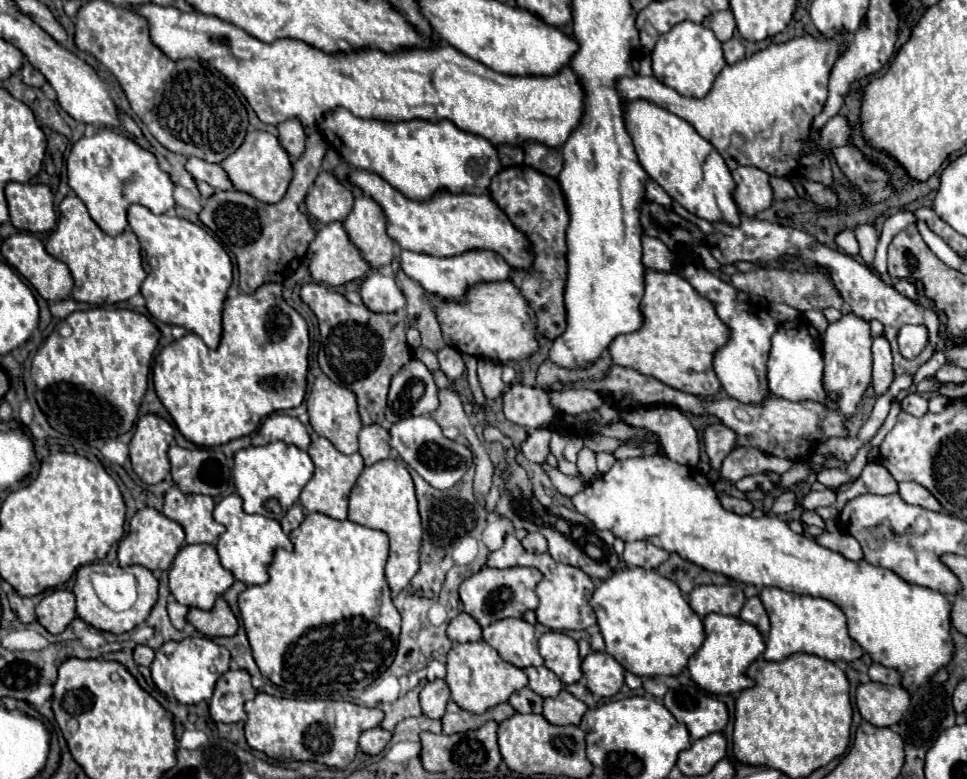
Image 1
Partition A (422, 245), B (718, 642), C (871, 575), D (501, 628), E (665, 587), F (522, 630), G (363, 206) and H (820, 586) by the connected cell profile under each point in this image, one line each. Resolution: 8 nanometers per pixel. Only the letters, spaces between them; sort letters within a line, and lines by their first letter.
A
B
C H
D F
E
G

